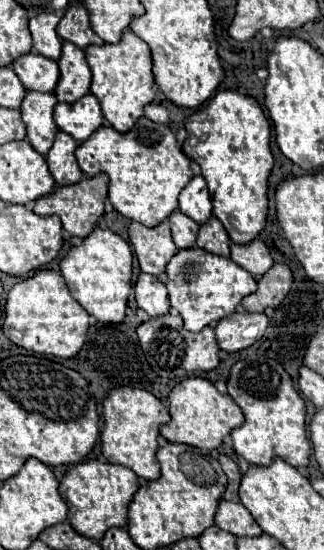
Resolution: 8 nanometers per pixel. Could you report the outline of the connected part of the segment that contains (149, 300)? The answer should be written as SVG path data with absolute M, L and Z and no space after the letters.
M141 272L133 290L135 290L135 300L139 308L143 308L149 316L159 316L169 312L167 288L157 276Z

